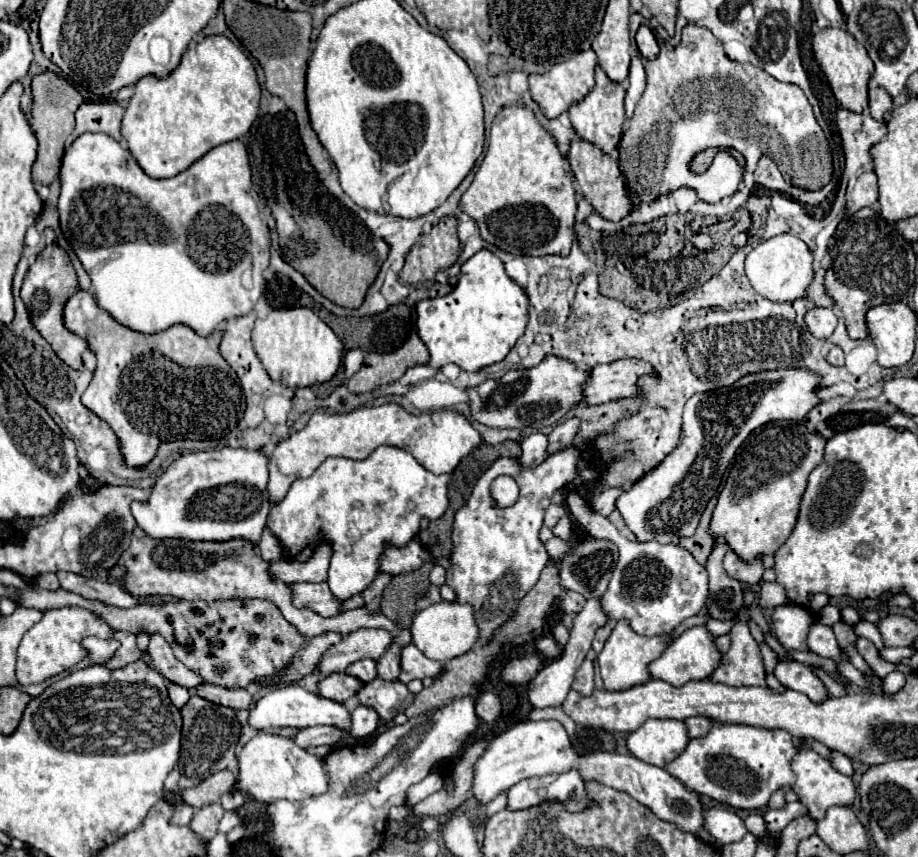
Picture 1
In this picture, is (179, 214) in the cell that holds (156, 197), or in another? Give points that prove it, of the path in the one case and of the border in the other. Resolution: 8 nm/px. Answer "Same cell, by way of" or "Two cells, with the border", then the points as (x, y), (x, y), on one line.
Same cell, by way of (170, 202)

